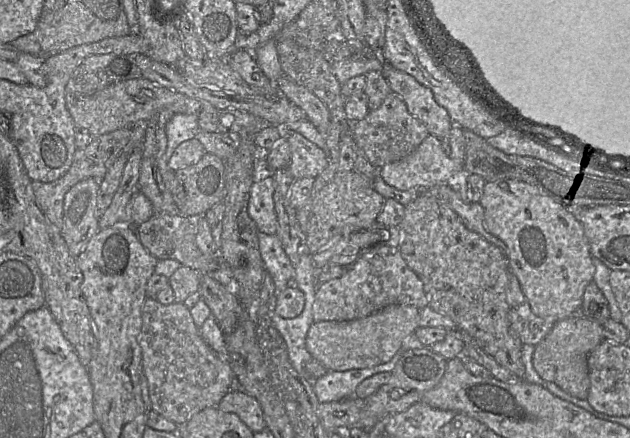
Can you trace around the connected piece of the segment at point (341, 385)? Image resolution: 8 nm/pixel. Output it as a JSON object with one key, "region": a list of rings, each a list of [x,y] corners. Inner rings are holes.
{"region":[[[412,333],[403,341],[400,350],[387,363],[365,369],[327,370],[323,376],[313,382],[315,394],[320,403],[355,397],[356,388],[362,381],[377,373],[392,373],[403,352],[422,347],[424,345],[415,333]]]}

